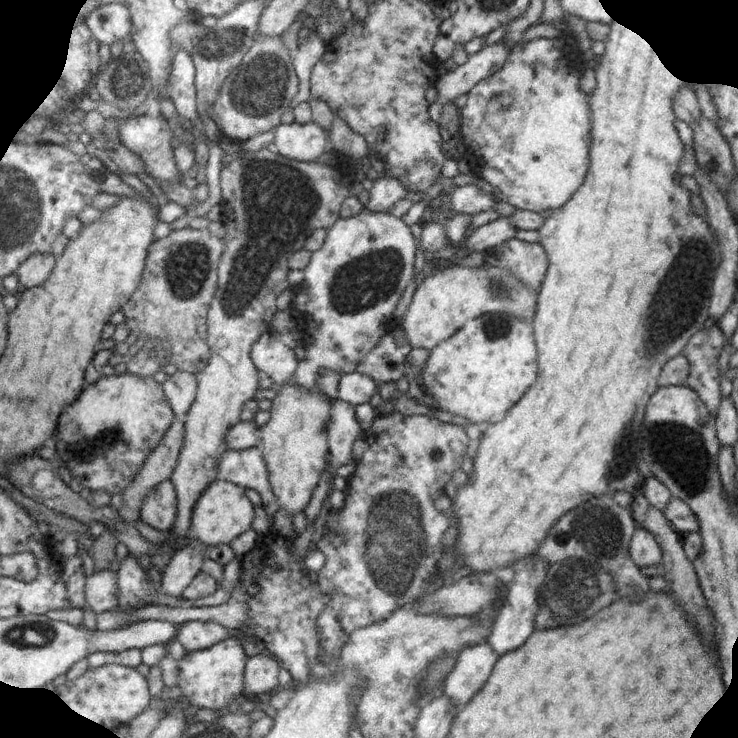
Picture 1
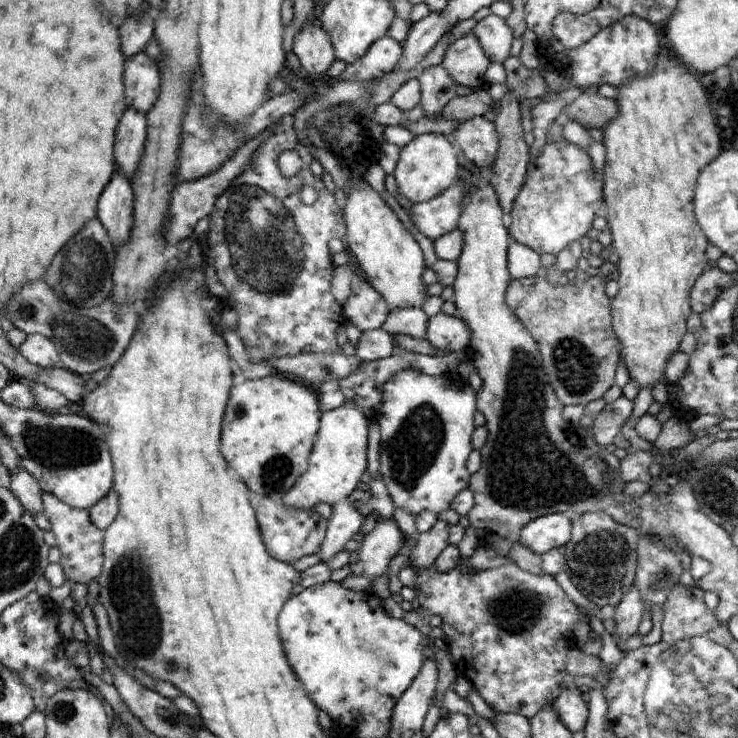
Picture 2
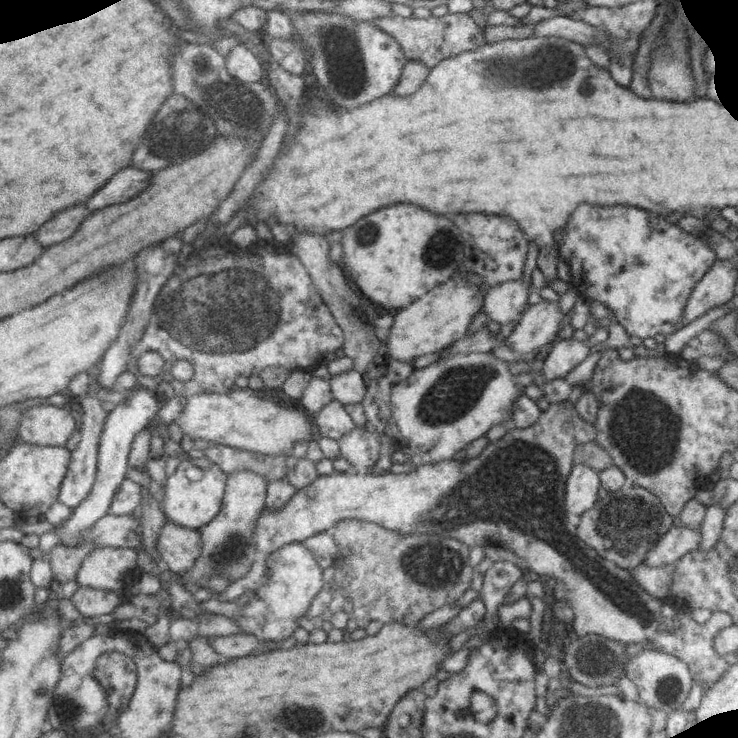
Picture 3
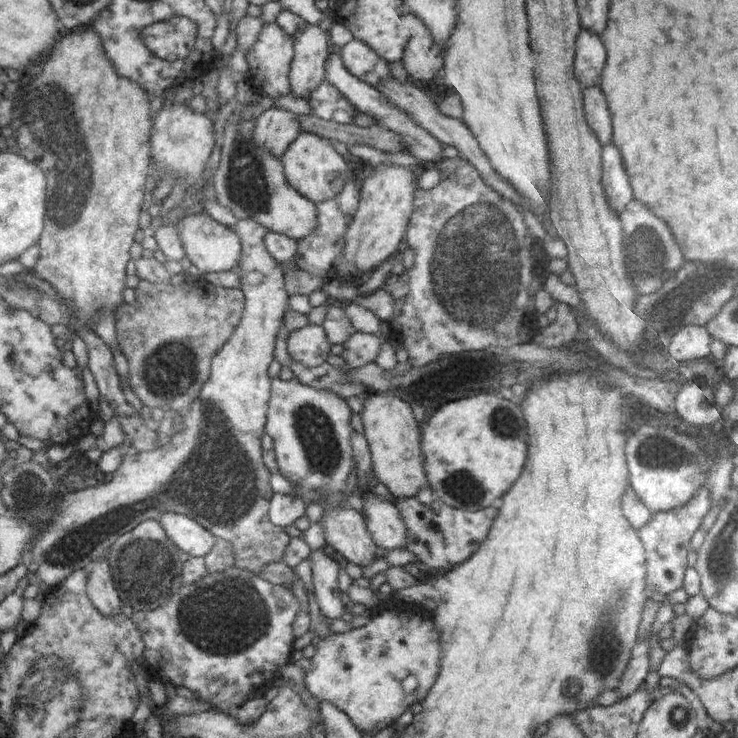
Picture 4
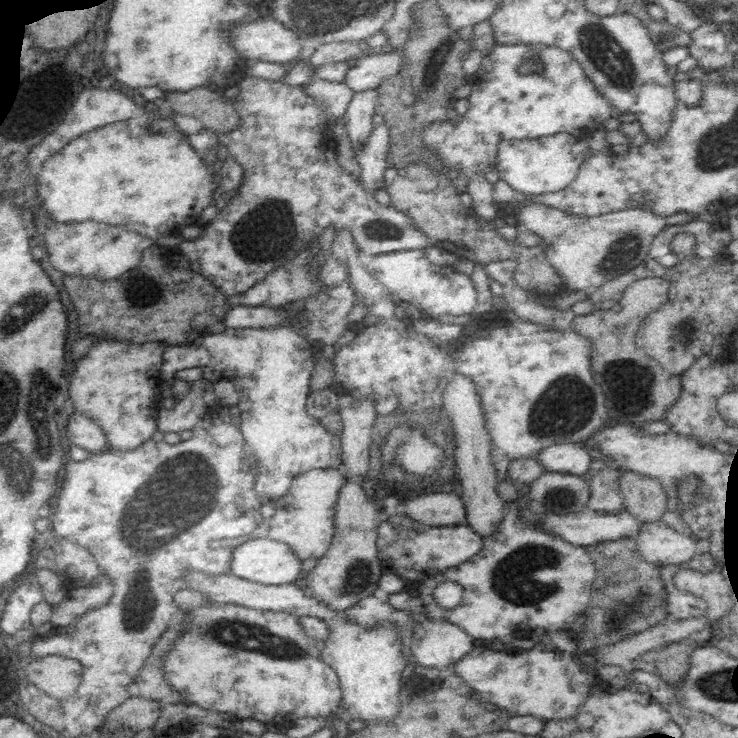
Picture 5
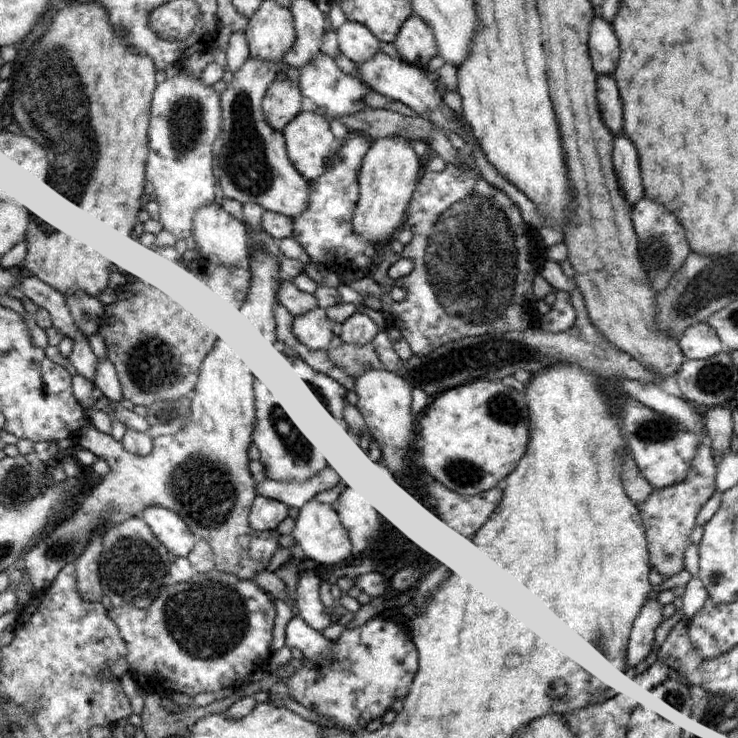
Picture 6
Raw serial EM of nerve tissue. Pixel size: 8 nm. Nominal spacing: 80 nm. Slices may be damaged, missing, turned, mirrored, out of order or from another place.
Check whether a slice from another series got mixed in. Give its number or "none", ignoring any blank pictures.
5

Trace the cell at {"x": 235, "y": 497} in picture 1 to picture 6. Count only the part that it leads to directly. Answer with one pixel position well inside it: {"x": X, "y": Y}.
{"x": 310, "y": 144}

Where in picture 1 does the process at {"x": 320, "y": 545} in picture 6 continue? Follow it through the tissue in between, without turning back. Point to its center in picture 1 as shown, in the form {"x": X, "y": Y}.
{"x": 465, "y": 198}

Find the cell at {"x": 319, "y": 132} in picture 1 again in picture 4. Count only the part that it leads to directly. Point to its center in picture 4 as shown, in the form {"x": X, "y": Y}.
{"x": 183, "y": 531}

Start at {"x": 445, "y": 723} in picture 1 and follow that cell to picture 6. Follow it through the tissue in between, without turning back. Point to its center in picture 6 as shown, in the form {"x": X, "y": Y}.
{"x": 604, "y": 47}

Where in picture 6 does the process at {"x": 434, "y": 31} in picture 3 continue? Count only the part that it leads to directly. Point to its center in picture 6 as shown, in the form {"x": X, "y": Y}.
{"x": 671, "y": 513}

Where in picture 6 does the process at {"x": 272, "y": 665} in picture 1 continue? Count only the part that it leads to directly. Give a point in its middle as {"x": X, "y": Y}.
{"x": 416, "y": 43}

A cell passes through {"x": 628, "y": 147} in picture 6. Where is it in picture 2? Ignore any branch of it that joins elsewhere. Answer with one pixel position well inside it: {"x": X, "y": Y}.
{"x": 114, "y": 205}

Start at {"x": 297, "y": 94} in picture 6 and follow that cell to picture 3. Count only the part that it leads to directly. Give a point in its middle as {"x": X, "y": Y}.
{"x": 178, "y": 546}

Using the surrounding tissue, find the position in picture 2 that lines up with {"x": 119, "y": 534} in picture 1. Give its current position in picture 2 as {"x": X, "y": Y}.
{"x": 503, "y": 103}

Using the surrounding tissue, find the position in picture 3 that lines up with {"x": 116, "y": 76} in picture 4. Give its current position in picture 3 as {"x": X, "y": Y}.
{"x": 171, "y": 714}

